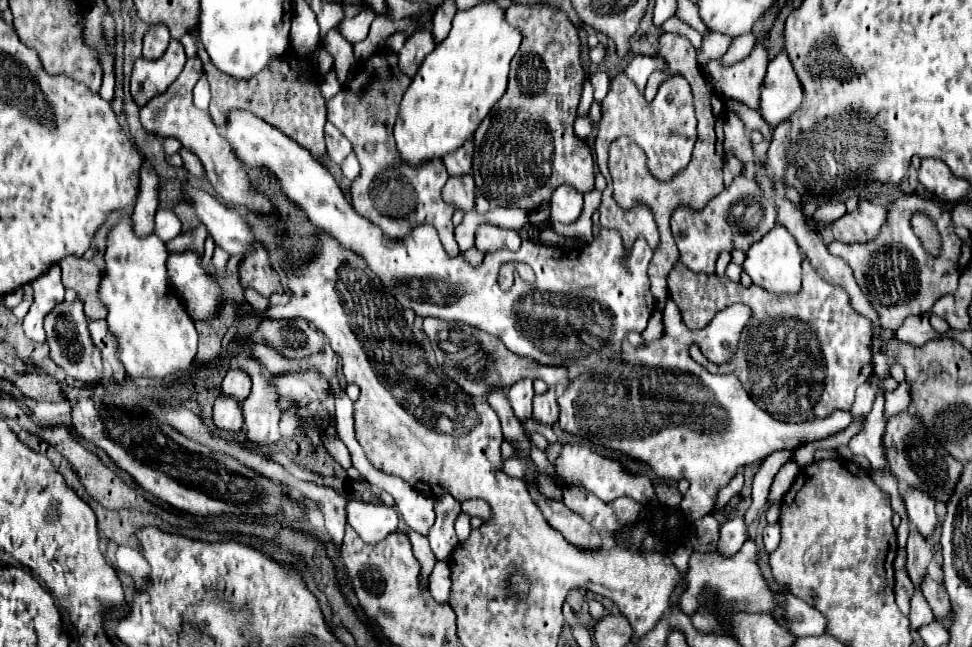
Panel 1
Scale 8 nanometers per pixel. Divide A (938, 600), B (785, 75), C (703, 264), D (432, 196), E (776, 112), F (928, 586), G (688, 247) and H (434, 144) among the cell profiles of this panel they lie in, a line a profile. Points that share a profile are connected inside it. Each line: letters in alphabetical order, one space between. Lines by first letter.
A F
B E
C G
D
H

